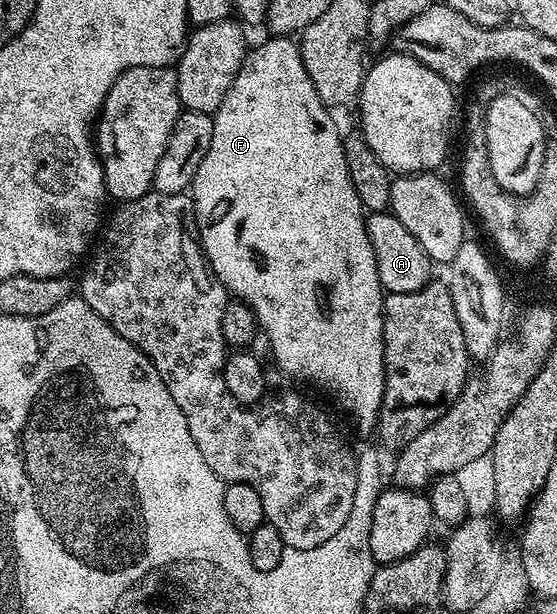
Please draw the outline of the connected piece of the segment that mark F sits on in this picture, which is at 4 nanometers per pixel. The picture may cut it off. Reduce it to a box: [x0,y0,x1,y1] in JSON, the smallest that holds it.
[189,36,385,428]

